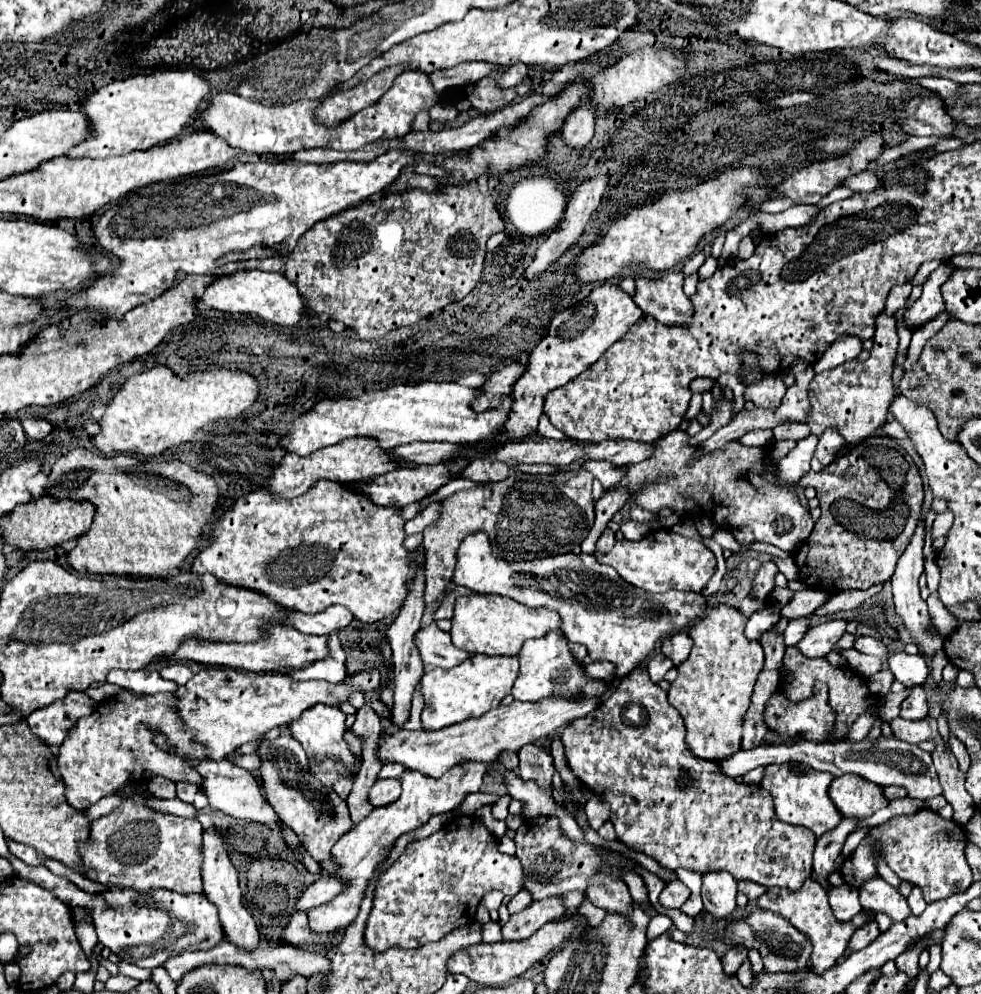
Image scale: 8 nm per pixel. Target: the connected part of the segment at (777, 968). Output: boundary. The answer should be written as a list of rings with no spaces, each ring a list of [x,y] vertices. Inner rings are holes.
[[[755,909],[749,917],[737,919],[727,927],[727,943],[733,945],[745,945],[745,947],[757,947],[763,959],[763,965],[771,973],[781,973],[781,971],[799,971],[809,963],[811,957],[811,947],[809,937],[801,933],[799,929],[793,929],[789,921],[785,921],[781,915],[765,909]]]

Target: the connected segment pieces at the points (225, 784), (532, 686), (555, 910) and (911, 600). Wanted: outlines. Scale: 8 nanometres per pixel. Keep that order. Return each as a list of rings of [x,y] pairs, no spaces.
[[[221,759],[221,761],[197,761],[195,769],[201,773],[203,783],[199,787],[203,787],[203,791],[207,793],[209,805],[213,809],[219,809],[235,819],[241,819],[245,823],[257,823],[267,827],[271,833],[279,835],[285,841],[285,833],[283,827],[287,827],[281,817],[277,817],[277,811],[273,809],[273,805],[269,805],[269,801],[265,801],[261,783],[257,777],[253,777],[247,769],[237,767],[233,761],[229,759]]]
[[[547,633],[545,637],[539,639],[529,639],[525,641],[521,655],[519,655],[519,677],[513,685],[511,695],[517,701],[539,701],[543,697],[551,697],[551,695],[589,695],[589,697],[597,697],[601,693],[605,693],[607,685],[603,681],[591,681],[583,675],[581,665],[575,663],[575,659],[569,653],[569,647],[565,643],[565,637],[561,637],[559,633]]]
[[[549,897],[543,901],[531,903],[525,911],[515,913],[509,917],[509,921],[503,925],[503,939],[505,941],[523,941],[529,939],[533,933],[537,933],[539,927],[545,923],[559,919],[565,915],[565,907],[561,897]]]
[[[919,521],[917,529],[915,529],[915,535],[911,537],[909,547],[905,549],[905,553],[897,561],[897,569],[895,569],[893,577],[891,577],[891,587],[893,587],[893,599],[895,599],[897,615],[905,623],[909,635],[919,645],[921,655],[931,661],[937,655],[937,651],[943,651],[943,637],[933,631],[931,617],[929,617],[929,611],[927,611],[927,603],[919,595],[919,577],[923,573],[923,543],[925,543],[925,525],[923,525],[923,521]]]

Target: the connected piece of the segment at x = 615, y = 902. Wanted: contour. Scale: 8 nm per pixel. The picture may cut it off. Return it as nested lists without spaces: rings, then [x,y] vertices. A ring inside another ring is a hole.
[[[607,865],[601,867],[601,873],[593,877],[593,885],[587,889],[587,899],[595,907],[605,907],[609,913],[619,913],[631,917],[633,899],[623,881],[611,877],[611,869]]]

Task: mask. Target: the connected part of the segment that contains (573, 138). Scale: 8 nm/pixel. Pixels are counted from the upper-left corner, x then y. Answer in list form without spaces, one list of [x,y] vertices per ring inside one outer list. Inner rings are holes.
[[[583,105],[569,115],[569,121],[565,121],[561,137],[567,147],[583,149],[593,139],[593,131],[595,131],[595,111],[589,105]]]

